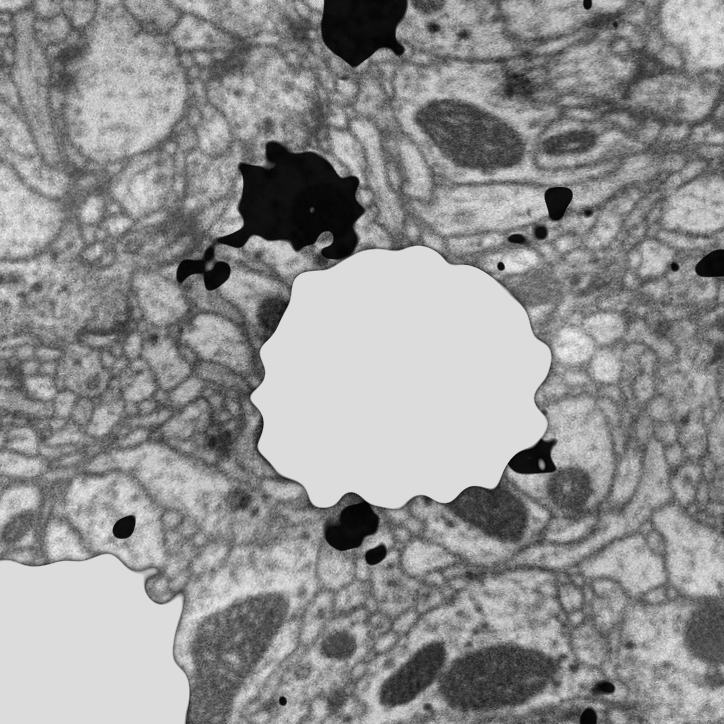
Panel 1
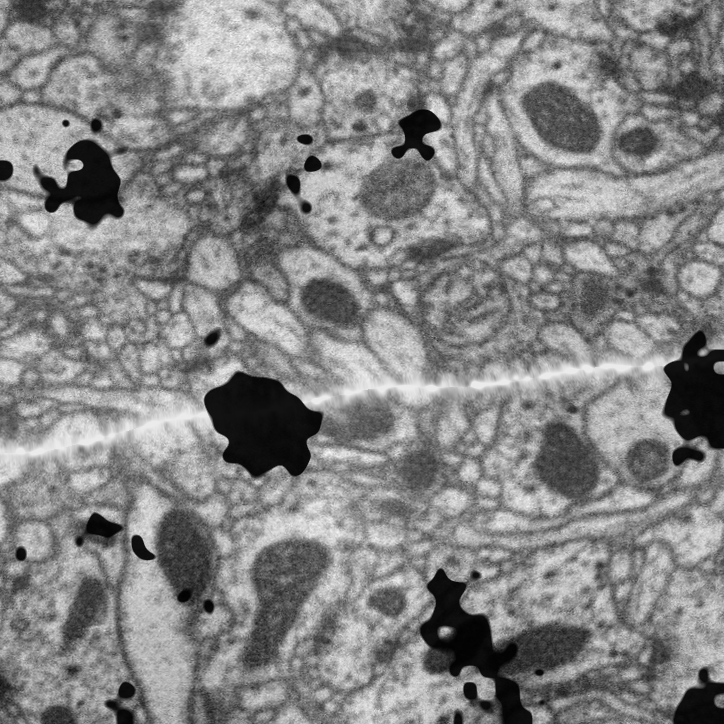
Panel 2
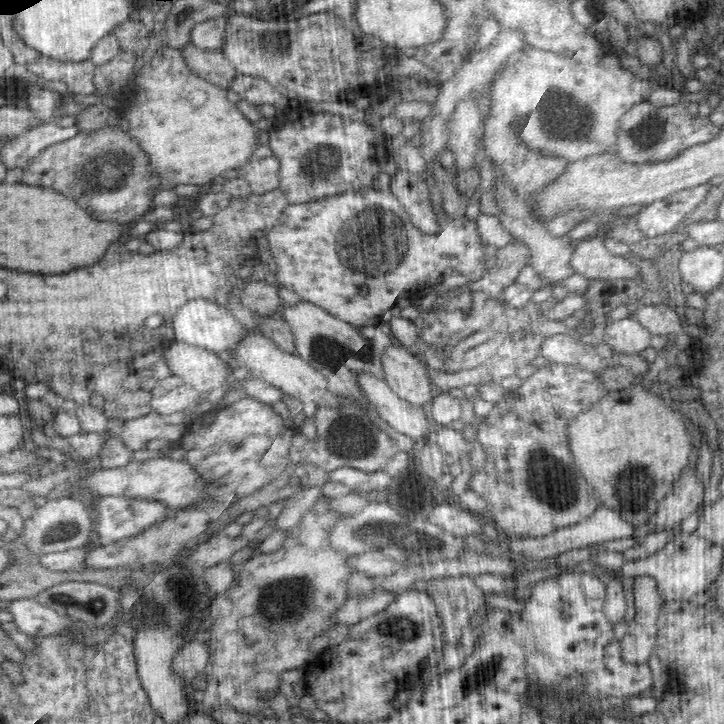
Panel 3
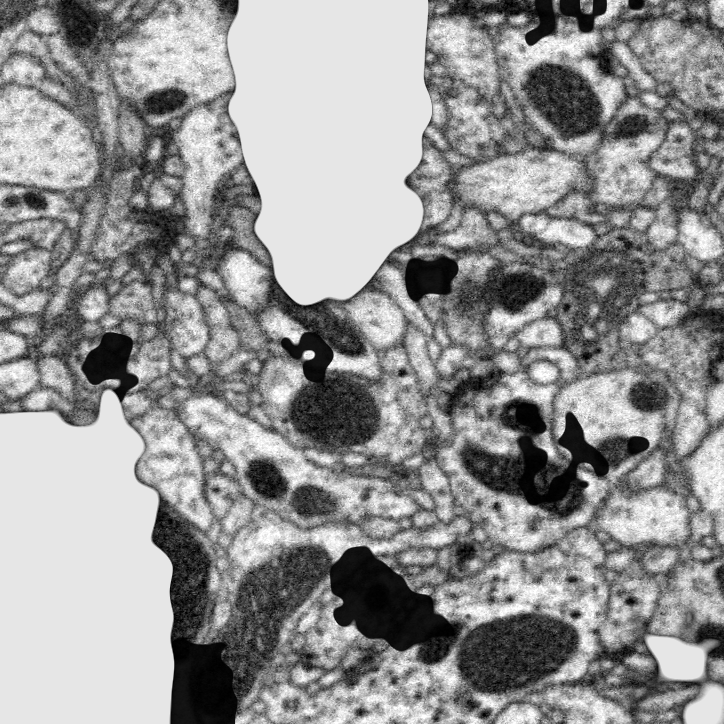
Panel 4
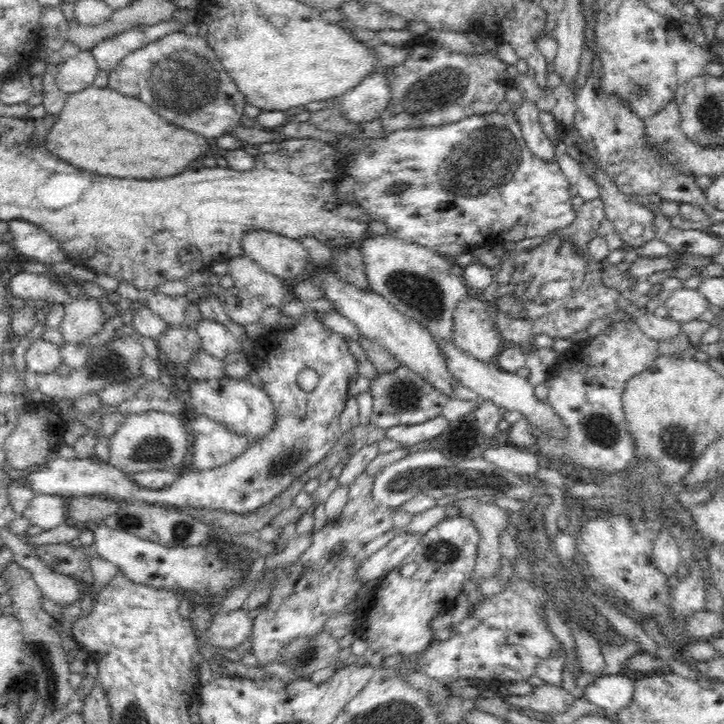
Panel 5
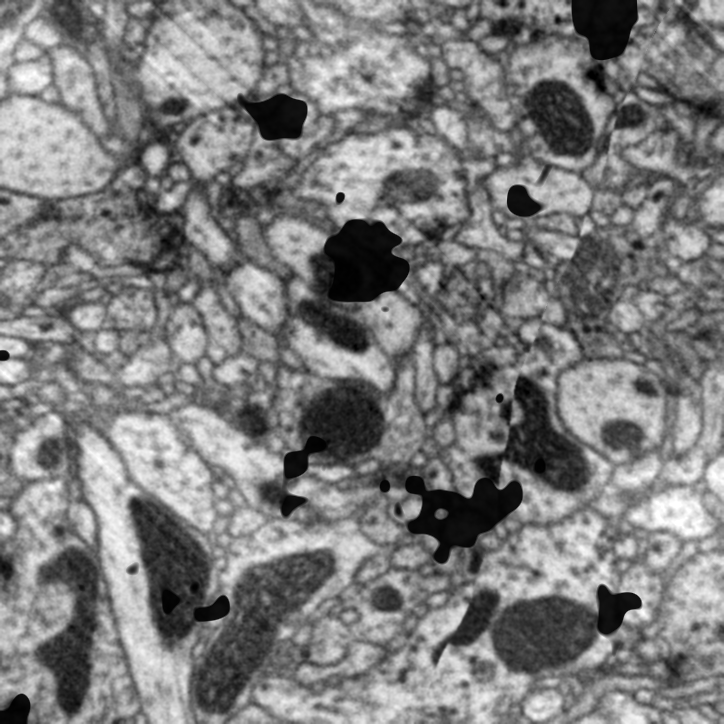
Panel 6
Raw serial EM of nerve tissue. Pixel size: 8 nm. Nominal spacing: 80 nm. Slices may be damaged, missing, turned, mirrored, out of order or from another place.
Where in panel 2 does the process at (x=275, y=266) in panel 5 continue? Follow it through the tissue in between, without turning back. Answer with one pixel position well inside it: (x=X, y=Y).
(x=213, y=262)

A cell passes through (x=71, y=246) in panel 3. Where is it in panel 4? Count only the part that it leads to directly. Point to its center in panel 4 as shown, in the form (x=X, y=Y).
(x=15, y=136)

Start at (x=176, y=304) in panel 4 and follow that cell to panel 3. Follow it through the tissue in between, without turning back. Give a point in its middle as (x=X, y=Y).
(x=171, y=397)

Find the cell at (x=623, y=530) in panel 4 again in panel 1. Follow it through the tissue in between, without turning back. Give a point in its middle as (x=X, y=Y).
(x=632, y=563)

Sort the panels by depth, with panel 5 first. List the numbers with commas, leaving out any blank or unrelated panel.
5, 3, 2, 1, 6, 4

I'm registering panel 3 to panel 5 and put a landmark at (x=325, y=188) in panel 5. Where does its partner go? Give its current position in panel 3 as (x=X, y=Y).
(x=252, y=263)

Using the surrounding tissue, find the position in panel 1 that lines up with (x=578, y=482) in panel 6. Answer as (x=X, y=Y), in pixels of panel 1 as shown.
(x=521, y=535)

